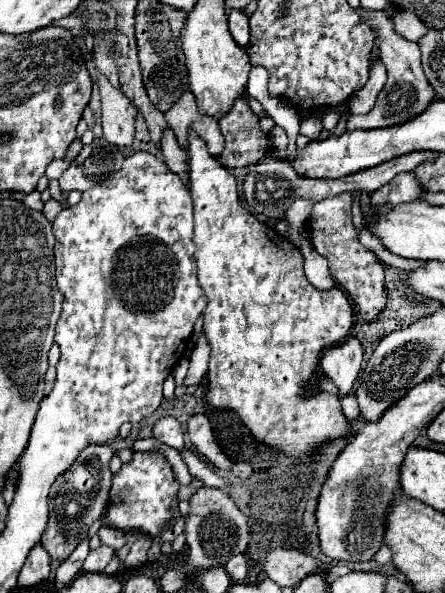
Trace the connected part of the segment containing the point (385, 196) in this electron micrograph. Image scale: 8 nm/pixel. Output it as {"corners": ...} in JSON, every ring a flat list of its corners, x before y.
{"corners":[[404,172,394,176,392,182,388,182,386,186,382,186,378,192,370,194,372,204,404,204,404,202,414,202,418,198,422,198,424,188,422,184,416,180,414,172]]}

